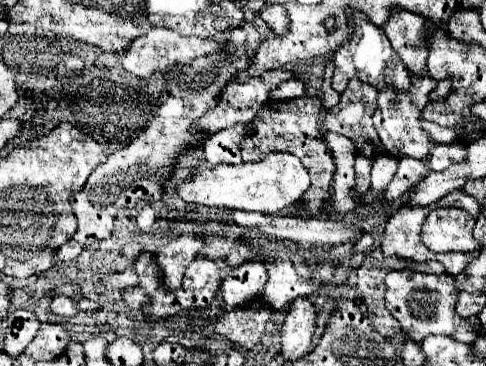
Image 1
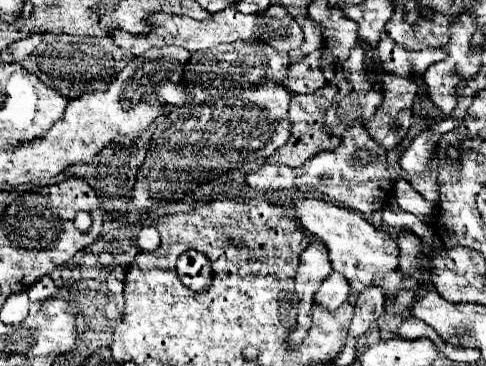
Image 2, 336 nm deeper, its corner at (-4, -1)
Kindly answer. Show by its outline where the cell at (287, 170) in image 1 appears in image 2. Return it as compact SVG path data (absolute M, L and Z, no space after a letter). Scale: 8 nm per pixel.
M294 197L292 209L302 229L316 235L328 247L332 269L342 273L356 293L360 293L368 285L382 287L384 295L394 295L398 289L418 287L416 279L404 277L398 269L396 241L384 229L368 223L360 213L314 197Z

